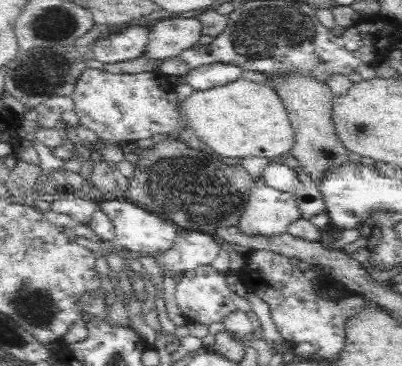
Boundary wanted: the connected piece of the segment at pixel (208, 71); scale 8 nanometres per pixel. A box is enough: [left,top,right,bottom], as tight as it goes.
[185,63,241,91]

